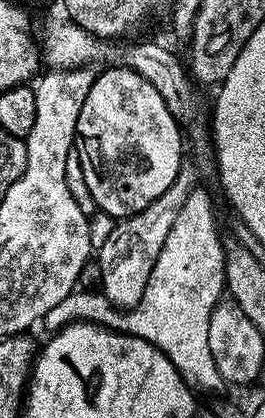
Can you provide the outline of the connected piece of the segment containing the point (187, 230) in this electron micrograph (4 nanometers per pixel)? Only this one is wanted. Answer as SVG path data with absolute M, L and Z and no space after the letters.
M202 187L192 188L186 203L178 212L178 219L170 228L159 252L154 269L150 272L141 301L131 309L116 308L100 291L66 295L55 307L46 311L42 328L45 334L60 332L68 325L88 321L101 325L115 333L129 333L138 339L146 339L180 372L180 378L193 390L205 389L216 393L225 388L225 381L214 367L214 355L210 355L210 315L226 293L224 284L224 254L226 245L220 242L220 225L216 222L216 209L212 197Z

